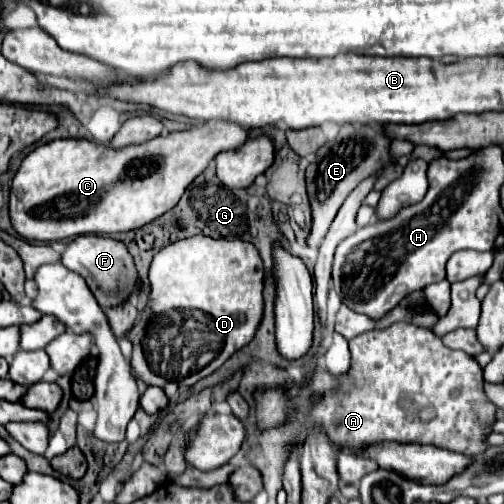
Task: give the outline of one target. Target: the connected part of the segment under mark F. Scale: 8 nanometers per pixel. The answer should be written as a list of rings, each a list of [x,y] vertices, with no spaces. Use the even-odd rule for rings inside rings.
[[[86,234],[86,236],[74,238],[66,246],[66,250],[62,254],[62,264],[68,270],[80,274],[86,280],[88,288],[98,298],[98,302],[100,302],[102,308],[122,304],[128,296],[132,296],[132,292],[136,288],[136,282],[138,282],[138,274],[136,274],[132,256],[128,254],[126,246],[122,242],[118,242],[118,240],[104,238],[104,236]]]

